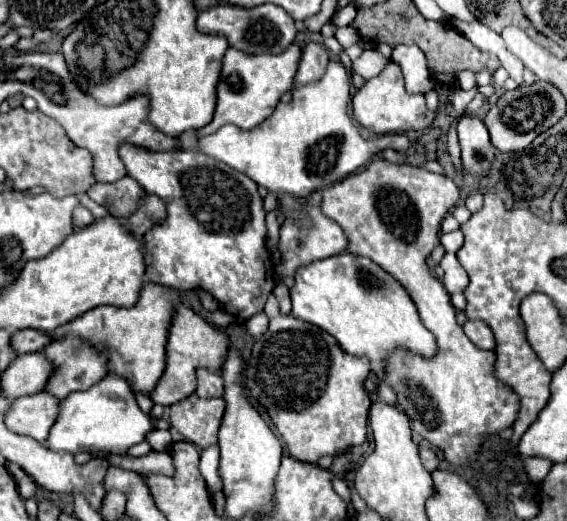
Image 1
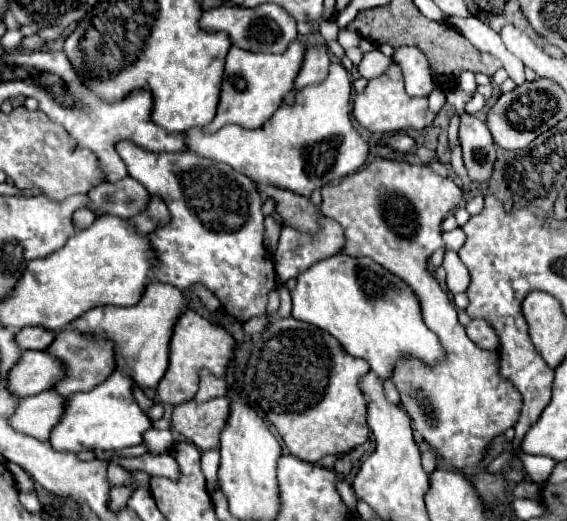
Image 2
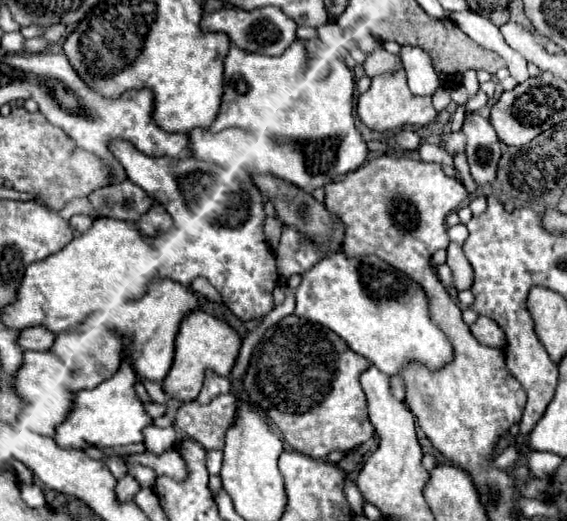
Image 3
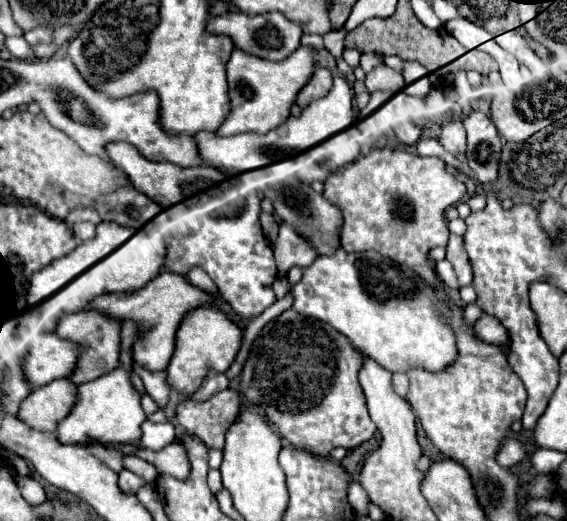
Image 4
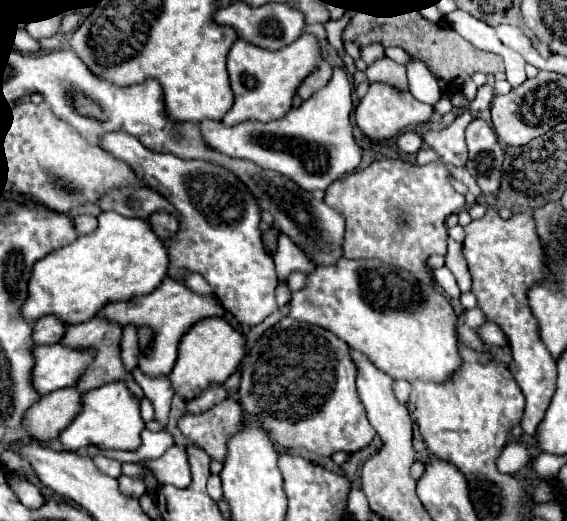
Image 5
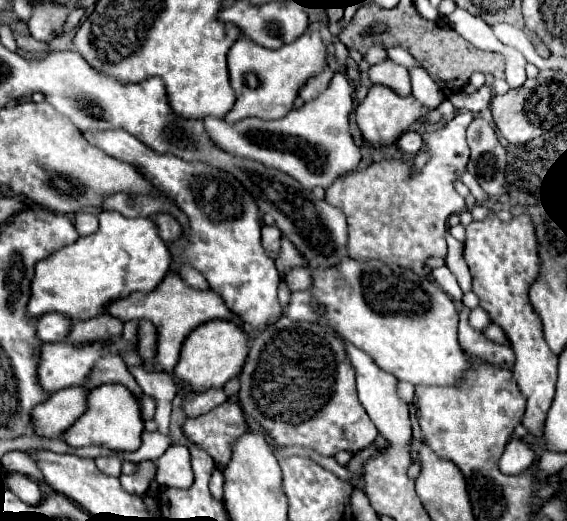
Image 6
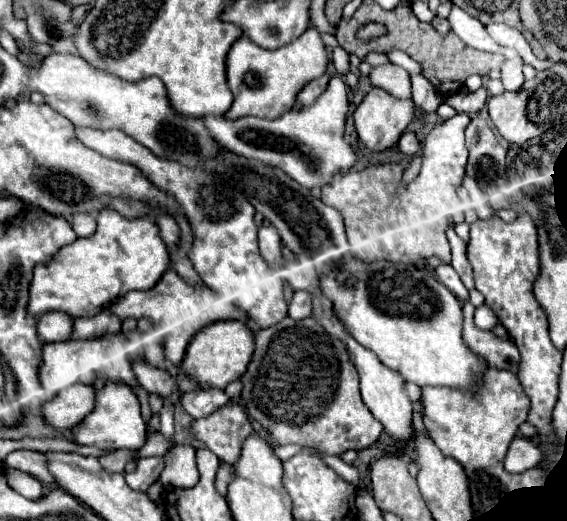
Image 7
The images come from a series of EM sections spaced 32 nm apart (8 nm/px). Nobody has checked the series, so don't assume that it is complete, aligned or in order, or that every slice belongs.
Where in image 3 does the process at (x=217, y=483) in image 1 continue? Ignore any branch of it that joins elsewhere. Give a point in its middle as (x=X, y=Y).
(x=213, y=458)

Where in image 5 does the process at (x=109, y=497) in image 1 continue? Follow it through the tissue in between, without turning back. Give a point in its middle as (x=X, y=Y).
(x=133, y=487)

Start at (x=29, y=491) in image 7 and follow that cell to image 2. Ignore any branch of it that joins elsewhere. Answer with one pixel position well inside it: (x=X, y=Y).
(x=29, y=501)

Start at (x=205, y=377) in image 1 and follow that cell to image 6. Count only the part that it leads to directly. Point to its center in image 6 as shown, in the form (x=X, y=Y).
(x=197, y=405)

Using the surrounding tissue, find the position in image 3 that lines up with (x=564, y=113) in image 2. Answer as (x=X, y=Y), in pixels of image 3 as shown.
(x=566, y=110)

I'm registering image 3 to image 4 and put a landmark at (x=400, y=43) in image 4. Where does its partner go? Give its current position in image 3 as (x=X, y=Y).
(x=402, y=30)

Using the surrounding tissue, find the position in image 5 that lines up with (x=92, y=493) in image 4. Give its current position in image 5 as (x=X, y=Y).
(x=90, y=499)

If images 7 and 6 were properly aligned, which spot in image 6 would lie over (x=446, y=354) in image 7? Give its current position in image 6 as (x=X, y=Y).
(x=443, y=355)

